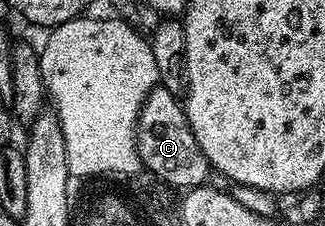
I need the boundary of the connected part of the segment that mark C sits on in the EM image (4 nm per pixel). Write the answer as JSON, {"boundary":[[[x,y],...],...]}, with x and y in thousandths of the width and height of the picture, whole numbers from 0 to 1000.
{"boundary":[[[498,372],[477,376],[474,398],[443,438],[418,562],[418,650],[437,708],[437,748],[452,765],[477,765],[538,841],[606,836],[637,814],[634,779],[649,779],[646,712],[628,668],[615,668],[603,597],[591,597],[563,451]]]}

